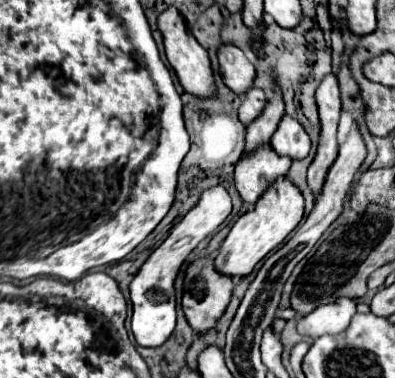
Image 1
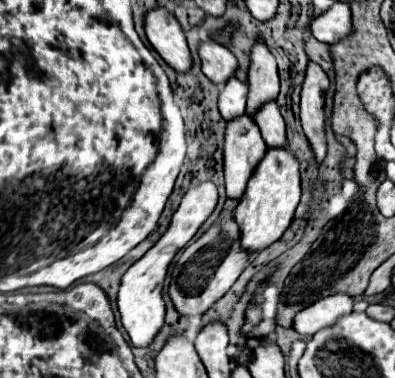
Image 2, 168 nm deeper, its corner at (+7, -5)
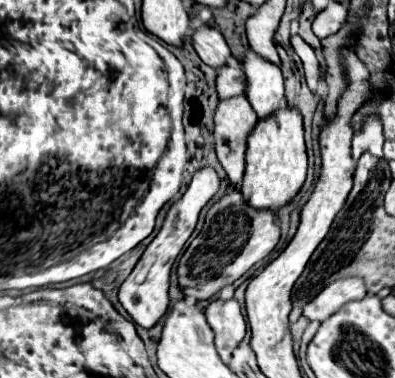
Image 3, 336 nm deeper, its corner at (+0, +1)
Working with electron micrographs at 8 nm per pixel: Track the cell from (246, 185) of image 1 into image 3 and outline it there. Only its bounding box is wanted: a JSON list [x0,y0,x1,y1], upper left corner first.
[215,96,259,184]

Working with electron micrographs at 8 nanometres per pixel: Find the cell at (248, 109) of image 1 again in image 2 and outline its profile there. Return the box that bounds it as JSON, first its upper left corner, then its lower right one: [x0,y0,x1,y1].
[218,78,248,122]

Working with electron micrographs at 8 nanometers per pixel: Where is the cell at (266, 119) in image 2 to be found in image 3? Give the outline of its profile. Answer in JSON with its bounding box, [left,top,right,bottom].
[241,50,285,118]

